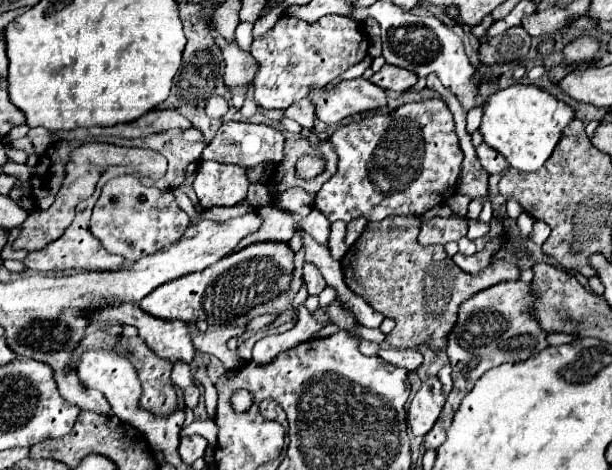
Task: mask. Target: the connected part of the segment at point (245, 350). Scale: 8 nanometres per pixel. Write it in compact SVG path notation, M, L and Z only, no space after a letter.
M259 332L257 334L253 334L251 338L247 338L243 344L239 344L239 348L237 348L237 354L245 360L245 362L251 359L251 352L253 348L253 344L259 340Z

